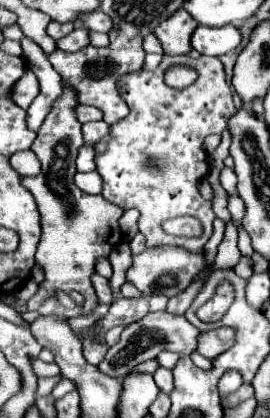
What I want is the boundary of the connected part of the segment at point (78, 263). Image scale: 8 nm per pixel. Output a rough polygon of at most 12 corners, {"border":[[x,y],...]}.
{"border":[[64,87],[32,145],[44,271],[30,311],[58,291],[98,305],[96,261],[120,243],[122,209],[74,183],[84,145]]}

